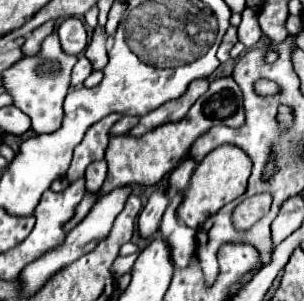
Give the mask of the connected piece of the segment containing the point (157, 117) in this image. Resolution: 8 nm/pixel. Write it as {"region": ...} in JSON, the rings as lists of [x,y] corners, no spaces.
{"region":[[[208,79],[192,81],[190,89],[186,89],[186,93],[182,97],[178,97],[174,101],[166,101],[166,105],[160,105],[158,109],[144,115],[140,119],[140,123],[130,131],[130,135],[144,135],[144,133],[148,133],[150,129],[154,129],[154,127],[158,127],[162,123],[180,121],[188,113],[188,109],[194,105],[194,101],[206,93],[208,85],[210,85]]]}

